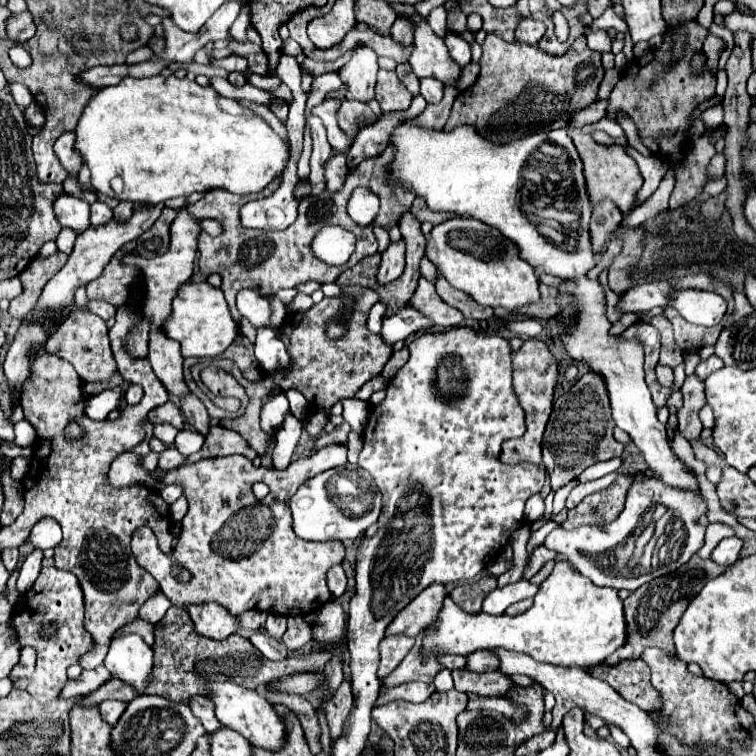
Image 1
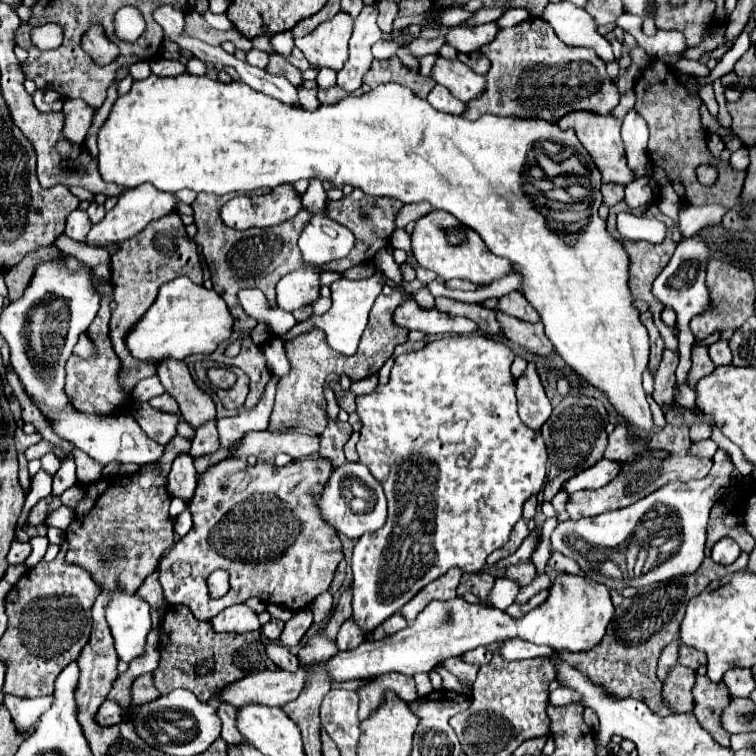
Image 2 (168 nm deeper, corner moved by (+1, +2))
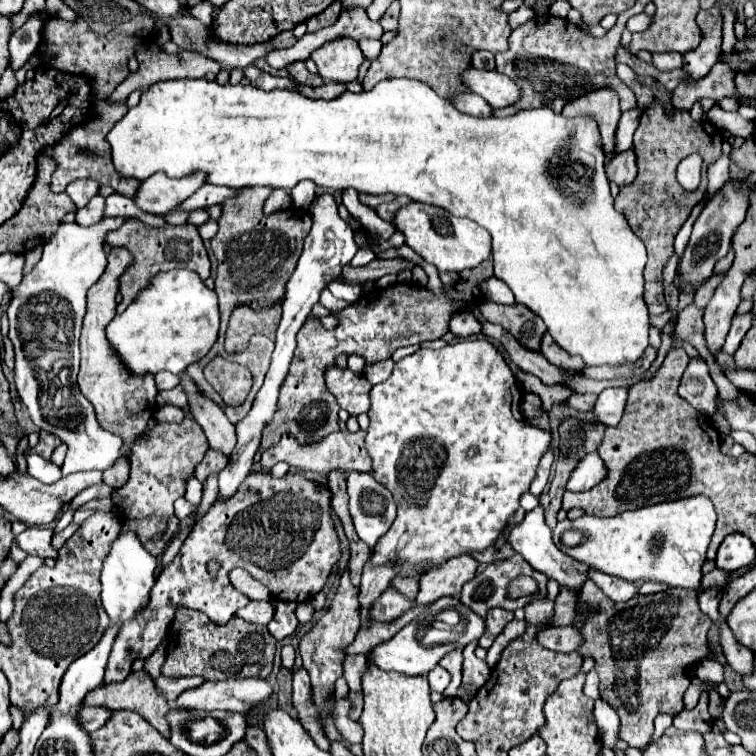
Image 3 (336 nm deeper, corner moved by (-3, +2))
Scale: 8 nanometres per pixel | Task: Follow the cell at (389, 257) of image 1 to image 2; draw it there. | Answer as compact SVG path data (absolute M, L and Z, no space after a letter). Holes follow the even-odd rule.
M378 270L378 272L376 272L372 278L368 278L368 280L346 280L346 278L342 278L342 280L332 282L332 284L330 284L330 290L332 290L332 308L330 308L326 314L322 314L322 316L310 316L308 320L298 322L292 330L288 330L286 334L282 334L280 340L286 342L286 340L292 340L292 338L296 338L296 336L300 336L300 334L312 330L312 328L320 328L320 330L326 332L328 344L330 344L334 350L338 350L338 352L342 352L342 354L354 354L356 348L358 348L358 340L360 340L360 336L362 336L362 332L364 332L366 324L368 324L370 308L372 308L374 300L376 300L376 298L380 296L380 292L382 292L384 278L386 278L386 276Z

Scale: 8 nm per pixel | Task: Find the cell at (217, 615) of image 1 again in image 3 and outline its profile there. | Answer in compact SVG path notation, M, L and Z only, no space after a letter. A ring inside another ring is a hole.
M248 602L244 608L236 612L236 616L242 620L248 620L250 624L268 626L268 622L274 616L274 608L270 602Z

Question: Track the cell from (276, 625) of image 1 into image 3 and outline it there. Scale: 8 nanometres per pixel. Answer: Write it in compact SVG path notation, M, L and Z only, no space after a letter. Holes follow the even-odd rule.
M278 602L276 614L268 624L268 630L272 632L272 636L276 640L284 640L286 636L290 636L297 629L299 625L295 616L297 605L296 602Z

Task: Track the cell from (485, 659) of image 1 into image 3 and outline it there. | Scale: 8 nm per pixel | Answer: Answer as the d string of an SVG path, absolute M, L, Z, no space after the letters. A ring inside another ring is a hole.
M570 626L546 628L536 634L536 642L554 652L574 652L580 646L582 636L580 636L580 632L576 632Z

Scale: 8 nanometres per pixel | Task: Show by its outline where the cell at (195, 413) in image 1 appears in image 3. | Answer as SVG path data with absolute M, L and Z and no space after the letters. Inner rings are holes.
M210 448L210 450L204 454L204 460L196 466L196 472L194 472L194 474L196 474L196 478L198 478L200 482L204 482L208 474L220 472L226 464L228 464L228 458L226 458L222 452L216 452L216 450Z

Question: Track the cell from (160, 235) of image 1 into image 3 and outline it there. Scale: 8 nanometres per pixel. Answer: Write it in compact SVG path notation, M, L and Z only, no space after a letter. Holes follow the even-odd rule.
M128 218L118 230L108 232L106 242L110 246L128 248L134 256L134 262L120 276L122 302L118 304L116 312L122 312L128 304L132 304L132 300L136 300L136 296L144 288L148 288L148 284L152 282L152 276L156 276L160 272L168 272L174 268L188 268L188 270L194 270L202 280L206 280L210 276L210 260L208 260L206 248L202 244L202 238L194 224L182 224L182 226L168 224L164 228L150 228L150 226L142 224L138 218Z

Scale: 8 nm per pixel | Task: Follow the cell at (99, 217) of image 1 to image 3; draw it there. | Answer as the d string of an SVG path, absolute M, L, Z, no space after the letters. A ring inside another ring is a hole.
M96 196L96 198L92 198L82 210L76 212L76 222L82 224L82 226L98 224L98 222L102 220L102 216L104 216L104 208L106 208L104 198L102 198L102 196Z

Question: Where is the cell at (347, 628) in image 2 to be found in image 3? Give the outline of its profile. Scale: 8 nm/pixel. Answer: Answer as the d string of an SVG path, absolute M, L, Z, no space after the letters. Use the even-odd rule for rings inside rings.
M370 564L364 566L362 574L362 586L360 586L360 624L368 624L370 620L370 610L374 600L380 598L380 594L390 586L392 578L396 576L396 568L392 564L384 564L378 568L372 568Z

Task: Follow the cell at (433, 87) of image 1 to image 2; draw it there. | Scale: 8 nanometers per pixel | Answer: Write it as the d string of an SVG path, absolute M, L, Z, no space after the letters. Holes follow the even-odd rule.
M436 84L434 90L428 94L428 102L436 108L436 110L444 110L448 114L462 114L466 110L466 104L460 102L458 98L454 98L444 86Z

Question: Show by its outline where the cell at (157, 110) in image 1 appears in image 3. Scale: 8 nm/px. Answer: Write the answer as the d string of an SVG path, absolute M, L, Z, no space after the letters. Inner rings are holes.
M186 78L186 80L162 80L154 82L140 98L140 102L130 108L108 132L106 136L110 148L112 148L112 164L116 172L120 172L126 178L136 178L136 180L146 180L148 176L156 172L164 172L168 178L184 178L192 176L192 172L204 172L206 174L206 184L214 186L228 186L228 188L244 188L244 186L272 186L272 188L286 188L292 190L300 180L312 180L316 186L322 188L332 188L332 190L346 190L354 188L356 192L364 194L394 194L394 196L408 196L410 200L416 202L426 202L440 206L448 210L452 216L460 218L470 218L472 222L480 224L492 234L492 260L494 260L494 276L500 278L502 282L508 284L508 288L514 292L516 302L528 306L534 314L538 314L544 324L548 326L550 336L554 342L564 348L566 352L574 356L582 356L584 364L628 364L636 362L644 350L648 348L648 308L642 298L642 270L646 266L646 248L638 240L638 236L630 230L626 218L614 210L614 200L610 196L610 184L604 174L604 162L606 154L602 150L600 134L596 128L596 122L590 116L578 116L578 118L564 118L560 114L554 114L548 108L538 108L538 110L520 110L512 116L506 118L472 118L468 114L458 112L446 98L440 98L428 84L410 80L410 78L390 78L378 82L372 90L368 92L344 92L342 96L334 100L310 100L300 92L290 92L290 90L260 90L256 86L244 86L244 84L226 84L220 86L218 82L208 82L206 78ZM574 162L582 164L588 168L590 174L590 190L588 196L582 200L576 200L572 196L564 196L560 188L556 186L550 168Z

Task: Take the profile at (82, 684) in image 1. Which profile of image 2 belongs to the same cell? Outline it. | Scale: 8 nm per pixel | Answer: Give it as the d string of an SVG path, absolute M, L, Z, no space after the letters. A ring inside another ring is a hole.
M6 696L4 706L10 710L16 732L24 734L28 732L36 720L46 712L46 708L52 706L52 696L44 698L18 698L18 696Z

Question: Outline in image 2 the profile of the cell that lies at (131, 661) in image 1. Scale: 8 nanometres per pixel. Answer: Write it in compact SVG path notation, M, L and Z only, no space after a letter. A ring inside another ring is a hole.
M120 584L106 604L106 620L112 630L118 658L132 662L144 652L146 636L150 632L150 606L136 592L122 592Z

